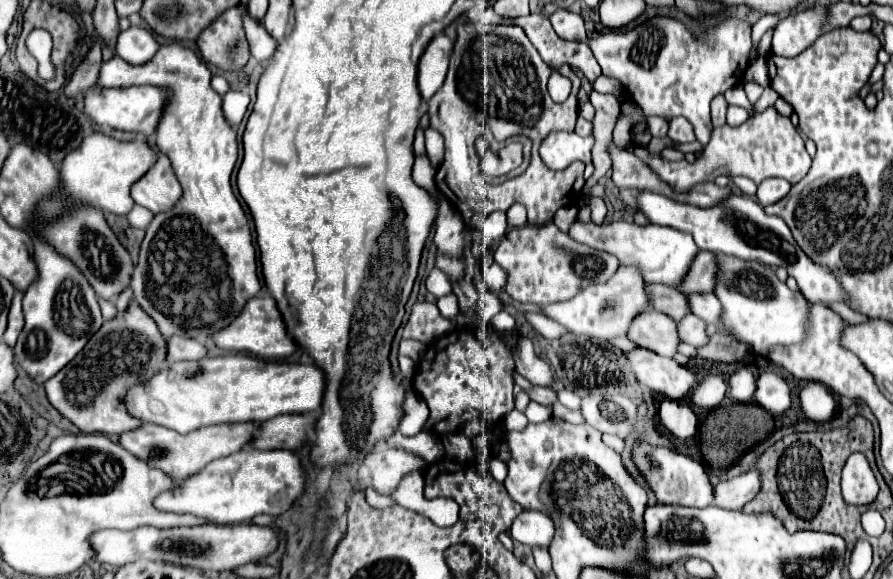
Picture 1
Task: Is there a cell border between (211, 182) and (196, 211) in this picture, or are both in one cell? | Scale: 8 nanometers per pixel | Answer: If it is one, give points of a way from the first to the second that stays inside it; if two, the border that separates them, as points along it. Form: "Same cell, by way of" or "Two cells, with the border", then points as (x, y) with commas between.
Same cell, by way of (202, 213)

